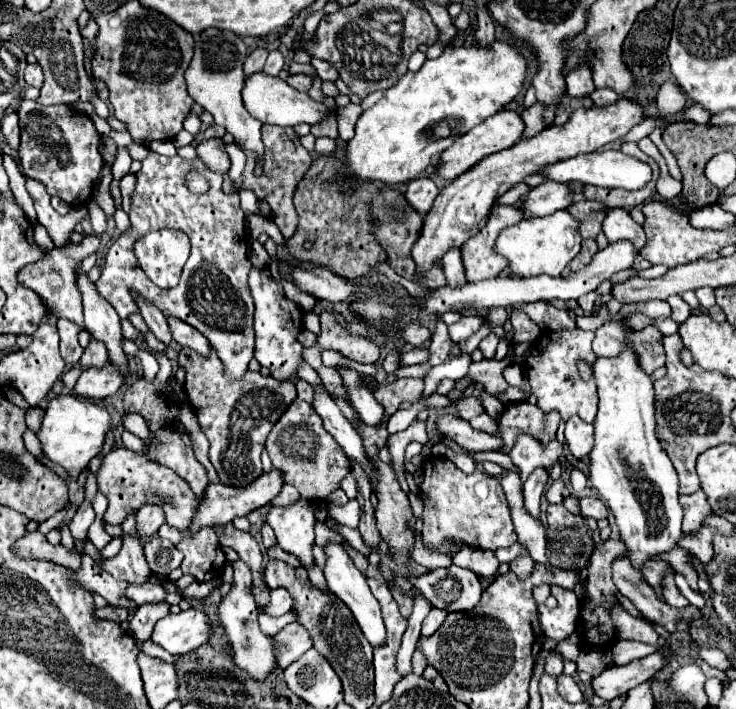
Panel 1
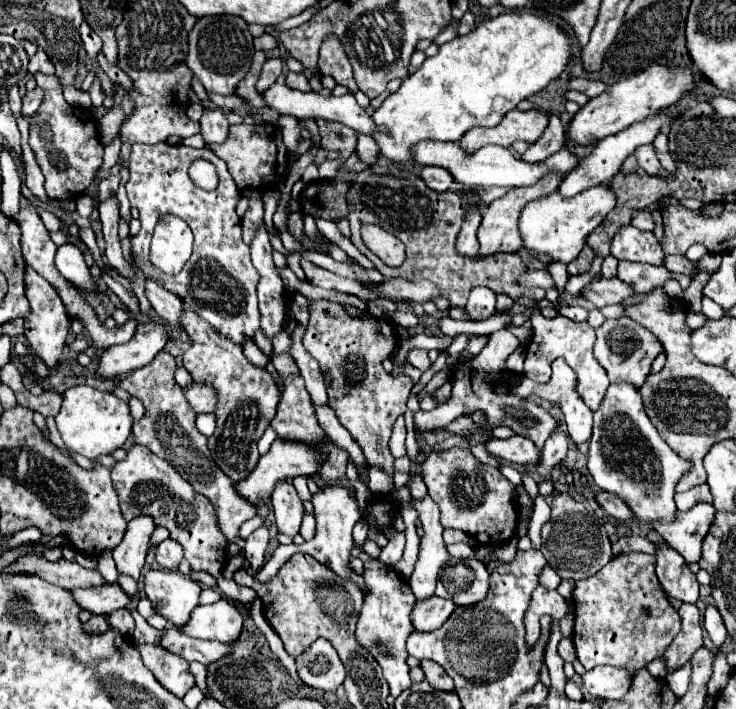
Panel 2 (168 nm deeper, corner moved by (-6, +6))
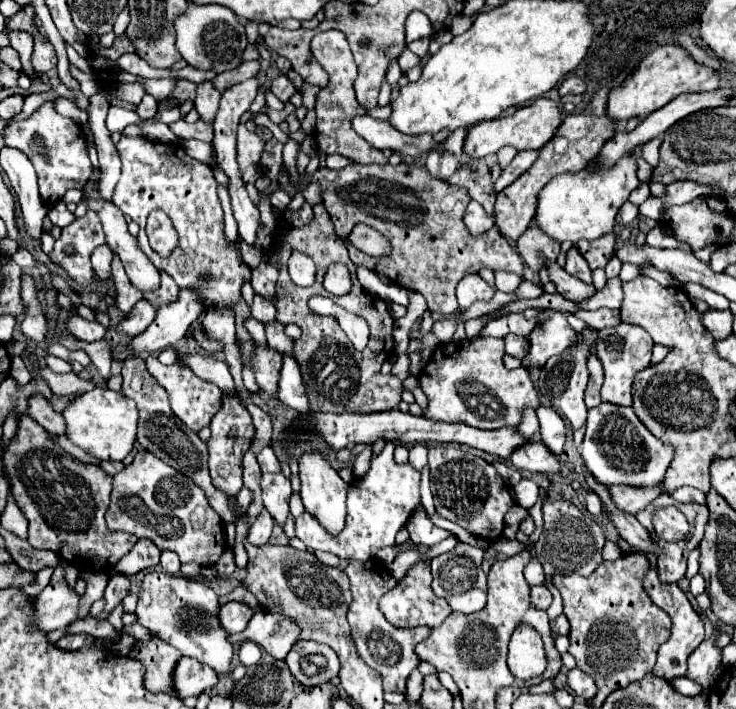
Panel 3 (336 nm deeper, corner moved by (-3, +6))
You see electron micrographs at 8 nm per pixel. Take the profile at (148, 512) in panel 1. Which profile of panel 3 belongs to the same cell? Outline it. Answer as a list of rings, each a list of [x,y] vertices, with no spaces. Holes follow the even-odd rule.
[[[111,574],[109,576],[109,584],[107,584],[107,590],[105,590],[107,606],[105,606],[105,612],[101,614],[101,618],[107,618],[107,614],[127,596],[129,586],[131,586],[131,582],[125,574]]]

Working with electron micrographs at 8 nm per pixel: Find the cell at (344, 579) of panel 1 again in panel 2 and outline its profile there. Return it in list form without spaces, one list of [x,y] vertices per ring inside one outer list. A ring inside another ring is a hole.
[[[326,484],[326,486],[320,486],[320,490],[316,494],[312,494],[312,506],[314,506],[314,518],[316,518],[316,536],[310,540],[310,542],[304,542],[300,546],[292,544],[292,546],[280,546],[274,556],[262,566],[262,570],[258,570],[256,578],[260,582],[266,582],[270,578],[276,576],[276,570],[296,552],[308,552],[312,554],[318,562],[322,562],[324,566],[328,566],[330,570],[334,570],[338,576],[342,578],[352,578],[364,592],[364,582],[362,582],[362,576],[356,576],[350,572],[348,568],[348,562],[350,562],[350,550],[354,548],[354,540],[352,540],[352,528],[356,526],[356,522],[362,518],[360,516],[360,506],[358,506],[358,500],[354,496],[354,492],[346,486],[346,484]]]

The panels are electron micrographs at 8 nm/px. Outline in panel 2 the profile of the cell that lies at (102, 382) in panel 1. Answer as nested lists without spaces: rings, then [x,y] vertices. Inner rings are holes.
[[[140,324],[134,338],[126,344],[110,346],[100,356],[100,378],[120,378],[126,372],[146,366],[170,340],[166,324]]]

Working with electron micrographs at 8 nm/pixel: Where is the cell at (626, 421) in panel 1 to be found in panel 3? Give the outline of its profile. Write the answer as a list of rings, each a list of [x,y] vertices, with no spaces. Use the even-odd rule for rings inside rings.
[[[601,402],[597,408],[589,410],[587,434],[581,444],[581,458],[587,470],[603,486],[623,484],[635,488],[651,488],[661,486],[669,462],[673,460],[673,450],[647,430],[633,408]]]

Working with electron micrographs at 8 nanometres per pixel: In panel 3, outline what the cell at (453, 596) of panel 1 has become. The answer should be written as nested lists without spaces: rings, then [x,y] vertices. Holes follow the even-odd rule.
[[[459,544],[453,550],[435,556],[431,560],[435,596],[445,598],[455,612],[465,612],[465,614],[479,612],[487,600],[487,576],[481,570],[481,560],[483,560],[483,550],[469,544]]]

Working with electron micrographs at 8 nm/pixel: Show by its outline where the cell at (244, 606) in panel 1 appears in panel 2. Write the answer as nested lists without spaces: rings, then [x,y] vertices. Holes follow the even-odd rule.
[[[260,526],[258,530],[254,530],[248,538],[246,538],[246,546],[244,546],[244,556],[250,562],[250,566],[254,570],[260,570],[264,564],[264,556],[266,556],[266,548],[270,542],[270,532],[266,526]]]

